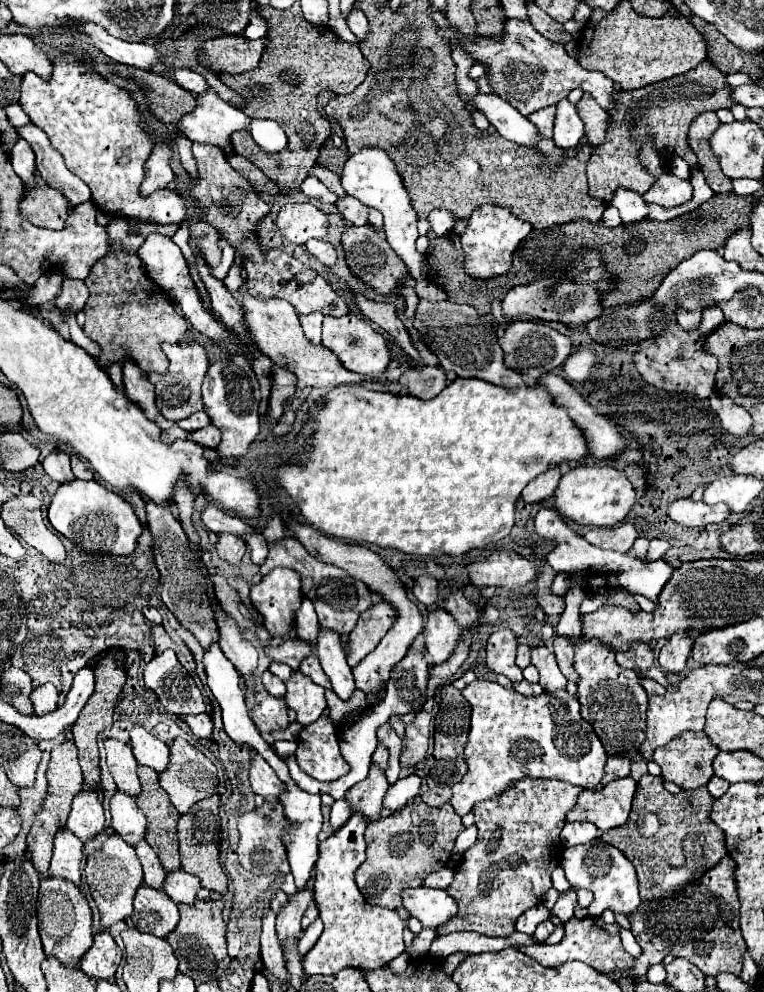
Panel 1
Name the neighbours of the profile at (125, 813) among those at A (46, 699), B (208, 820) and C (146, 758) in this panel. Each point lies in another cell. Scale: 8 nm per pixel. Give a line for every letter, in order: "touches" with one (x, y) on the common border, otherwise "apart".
A: apart
B: apart
C: apart

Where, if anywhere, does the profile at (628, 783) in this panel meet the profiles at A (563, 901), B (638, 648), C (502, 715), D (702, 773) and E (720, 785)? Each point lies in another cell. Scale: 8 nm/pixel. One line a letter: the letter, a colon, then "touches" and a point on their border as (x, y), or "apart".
A: apart
B: apart
C: touches (592, 789)
D: apart
E: apart

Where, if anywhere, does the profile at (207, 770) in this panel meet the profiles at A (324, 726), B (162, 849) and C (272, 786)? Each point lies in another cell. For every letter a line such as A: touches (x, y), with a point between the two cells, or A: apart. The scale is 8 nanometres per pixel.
A: apart
B: touches (167, 795)
C: apart

